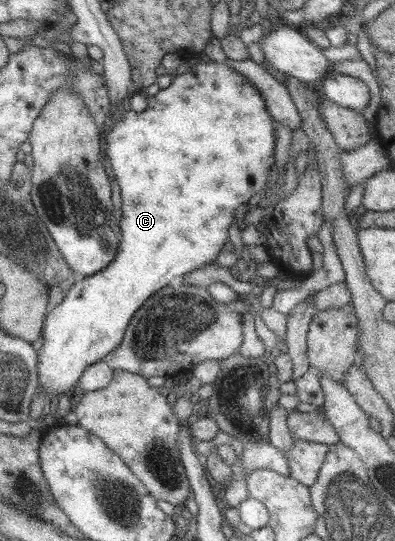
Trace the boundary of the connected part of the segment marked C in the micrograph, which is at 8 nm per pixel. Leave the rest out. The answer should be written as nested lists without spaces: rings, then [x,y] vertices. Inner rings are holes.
[[[198,61],[192,65],[189,71],[179,75],[173,75],[171,83],[159,89],[153,96],[145,96],[147,100],[146,108],[141,113],[135,113],[127,108],[120,119],[111,126],[111,131],[107,133],[105,139],[105,154],[108,162],[113,168],[115,178],[120,190],[121,213],[119,227],[121,240],[118,241],[118,251],[115,258],[103,270],[97,271],[90,276],[79,277],[66,291],[61,303],[53,306],[46,313],[46,319],[42,325],[43,344],[37,350],[37,377],[39,385],[36,394],[42,391],[49,399],[59,398],[61,394],[68,395],[69,389],[75,387],[79,376],[85,367],[93,365],[96,361],[102,360],[109,351],[113,351],[124,335],[124,331],[131,316],[143,305],[143,302],[150,296],[167,286],[167,283],[175,277],[181,277],[186,273],[200,269],[205,265],[213,263],[218,254],[222,251],[223,244],[227,241],[228,229],[233,226],[235,210],[243,204],[247,204],[249,199],[261,192],[267,184],[267,176],[270,173],[271,164],[274,162],[273,145],[276,134],[273,127],[273,119],[267,114],[265,101],[259,93],[259,89],[245,77],[239,75],[233,67],[227,63],[217,63],[215,61]]]

